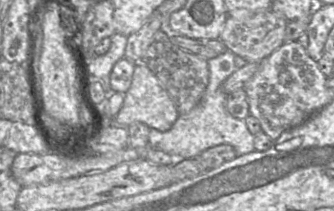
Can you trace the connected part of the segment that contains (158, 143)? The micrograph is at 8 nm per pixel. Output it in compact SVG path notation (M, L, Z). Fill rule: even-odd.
M226 50L217 57L207 60L209 81L200 102L187 114L179 115L173 126L165 132L150 128L148 146L161 150L175 159L190 159L203 151L221 144L231 145L237 156L253 152L254 135L248 130L243 119L232 117L226 109L227 94L223 91L224 81L234 73L235 54Z

